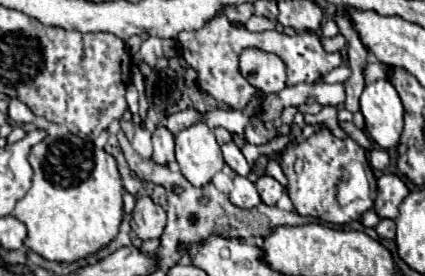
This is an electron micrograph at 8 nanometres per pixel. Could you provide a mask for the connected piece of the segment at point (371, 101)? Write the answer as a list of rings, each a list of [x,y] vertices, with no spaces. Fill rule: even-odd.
[[[376,80],[366,84],[360,110],[366,118],[366,134],[384,150],[396,148],[404,126],[404,108],[392,82]]]

